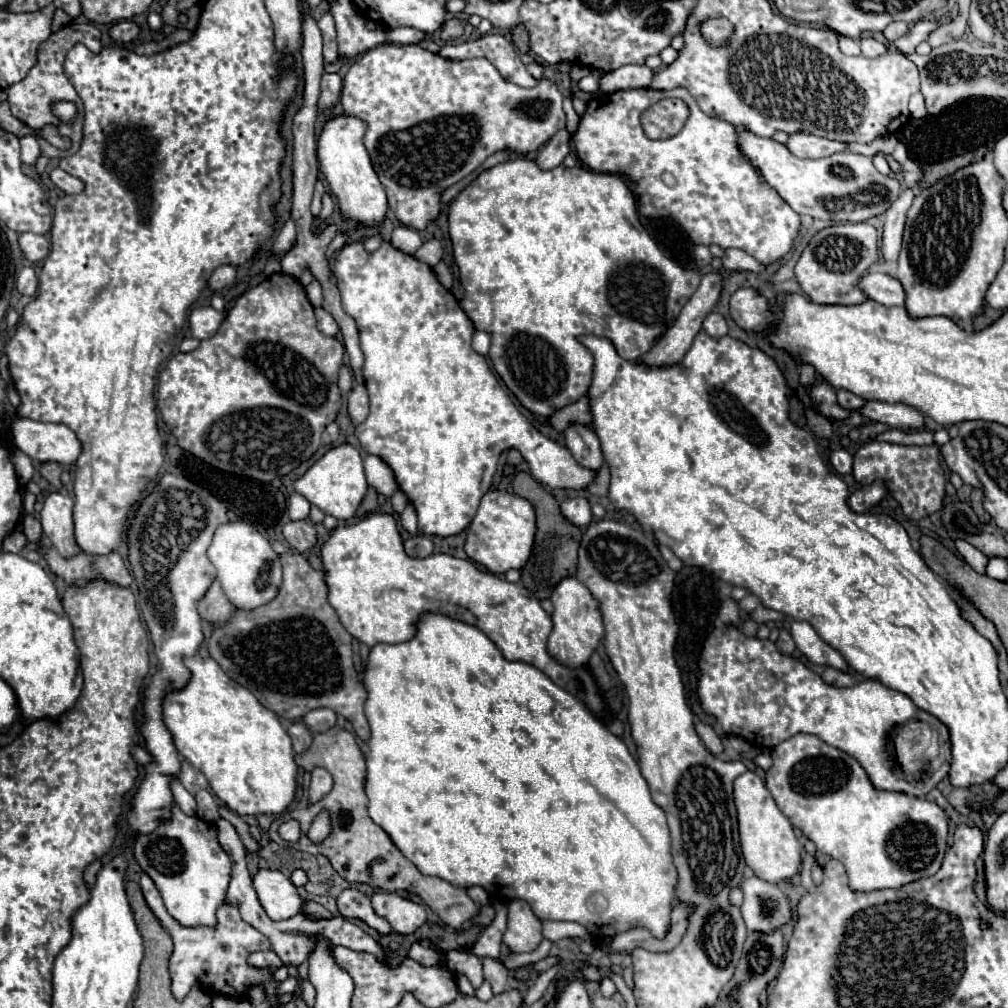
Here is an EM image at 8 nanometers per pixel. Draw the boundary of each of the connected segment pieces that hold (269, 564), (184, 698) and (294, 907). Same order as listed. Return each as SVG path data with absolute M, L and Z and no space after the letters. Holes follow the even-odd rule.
M227 521L215 529L213 541L207 549L207 557L217 569L217 579L227 595L227 599L241 609L259 607L269 603L277 595L281 585L281 565L279 555L271 549L267 537L263 537L251 523L247 521ZM263 581L265 585L259 587L257 583Z
M183 657L185 667L191 671L191 679L181 687L181 689L171 689L163 697L163 723L173 735L177 751L195 767L199 769L213 793L229 805L239 815L257 815L257 813L283 813L287 805L295 797L295 777L297 777L297 765L293 761L293 749L291 749L291 739L287 731L281 727L277 715L269 709L265 709L255 695L233 683L221 671L221 667L211 659L211 657Z
M259 869L253 877L253 887L257 891L257 897L265 909L265 913L273 921L289 919L297 911L301 911L301 897L295 889L295 885L285 877L281 871L273 869Z

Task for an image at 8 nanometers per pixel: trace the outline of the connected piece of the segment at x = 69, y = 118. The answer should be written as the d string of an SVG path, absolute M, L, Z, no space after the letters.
M55 101L51 105L51 109L53 109L53 115L65 125L71 125L75 121L75 117L77 117L77 107L71 101Z

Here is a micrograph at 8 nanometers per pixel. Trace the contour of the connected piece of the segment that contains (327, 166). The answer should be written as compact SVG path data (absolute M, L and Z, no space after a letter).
M335 115L329 119L317 141L317 157L321 165L321 173L331 189L331 193L339 199L341 215L349 221L357 221L361 225L381 223L387 213L387 195L385 189L373 171L369 153L363 145L363 135L367 131L367 123L355 115Z

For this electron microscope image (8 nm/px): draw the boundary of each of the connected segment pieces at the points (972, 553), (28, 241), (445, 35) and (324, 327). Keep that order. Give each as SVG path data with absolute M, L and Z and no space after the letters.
M957 539L955 541L955 547L957 547L957 551L959 551L959 555L977 571L977 573L985 573L985 565L987 565L987 557L981 553L981 551L977 551L973 545L969 545L969 543L965 543L965 541L961 541L961 539Z
M21 233L19 235L19 247L29 263L43 261L49 255L49 241L45 235L37 233Z
M453 17L449 21L445 21L443 29L441 29L441 39L447 43L447 41L453 41L453 39L459 39L463 35L463 25L459 21L459 17Z
M317 307L317 309L315 309L315 317L317 317L319 331L321 331L323 335L331 335L331 337L335 337L335 335L339 333L339 327L337 327L333 315L329 315L323 307Z

